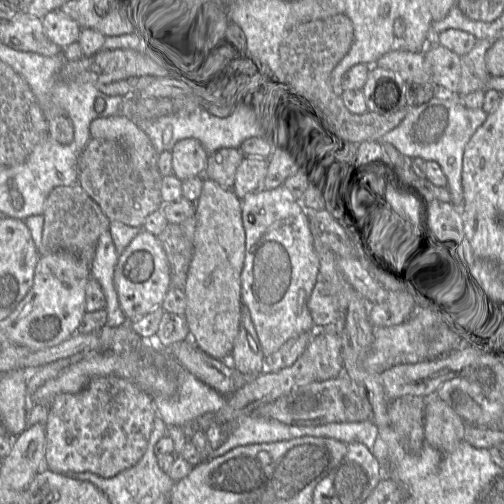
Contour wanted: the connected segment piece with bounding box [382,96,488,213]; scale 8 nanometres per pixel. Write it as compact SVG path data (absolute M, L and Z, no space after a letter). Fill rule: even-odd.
M459 96L433 97L420 106L408 106L402 122L382 136L384 142L392 144L401 154L420 157L425 161L436 161L447 177L447 188L452 205L461 213L463 204L462 167L465 147L476 130L486 121L488 114L482 109L469 109Z

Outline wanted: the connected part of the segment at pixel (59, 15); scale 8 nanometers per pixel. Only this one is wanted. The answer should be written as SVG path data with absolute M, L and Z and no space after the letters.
M60 9L48 12L41 18L43 30L49 40L61 48L78 41L82 28Z

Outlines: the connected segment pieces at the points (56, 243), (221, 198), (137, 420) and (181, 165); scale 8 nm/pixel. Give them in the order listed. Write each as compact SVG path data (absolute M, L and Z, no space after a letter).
M79 183L55 187L44 203L44 226L39 255L67 251L91 267L101 234L110 228L110 220L100 206L83 190Z
M205 178L195 204L194 251L185 285L185 318L192 341L207 355L228 360L241 320L241 273L245 258L245 231L241 201L232 189Z
M118 376L95 377L78 393L59 394L49 406L45 424L45 465L41 469L65 475L91 472L104 478L116 476L134 466L144 455L157 414L150 395L133 382Z
M181 139L175 143L171 152L173 174L181 181L203 175L209 154L199 140Z

